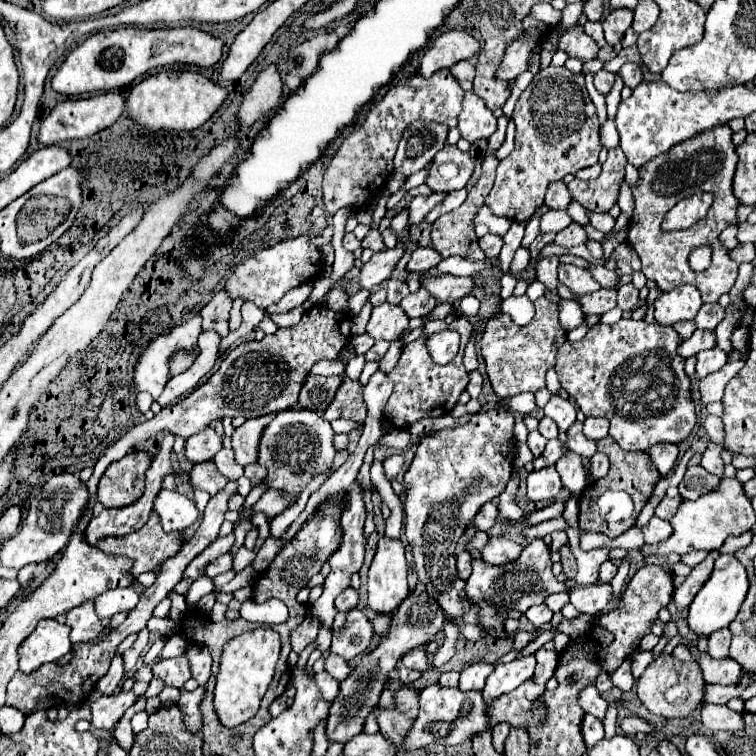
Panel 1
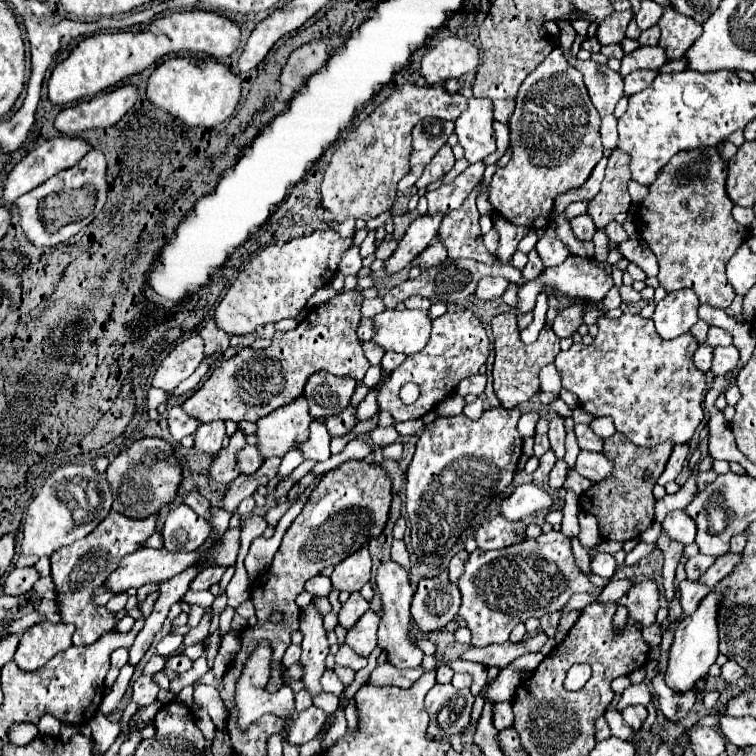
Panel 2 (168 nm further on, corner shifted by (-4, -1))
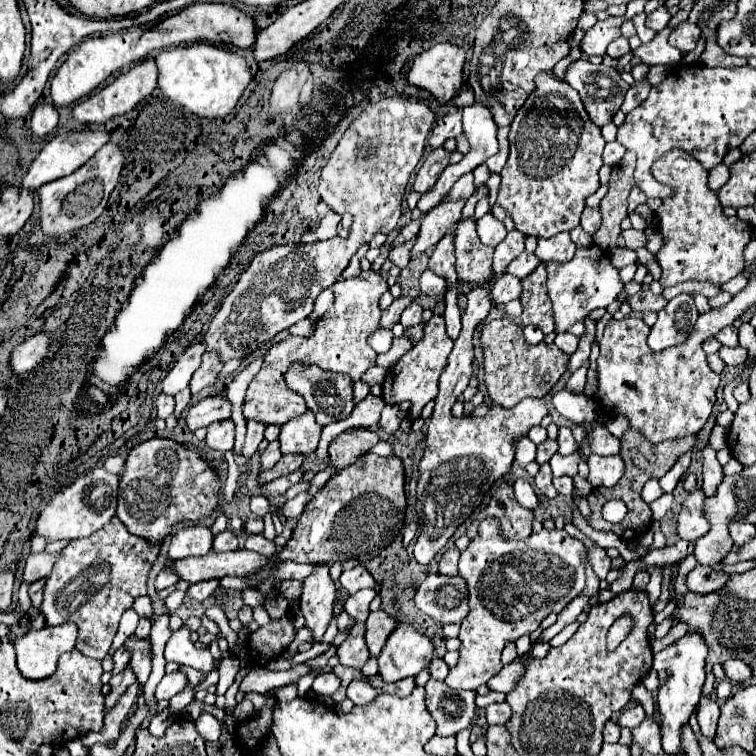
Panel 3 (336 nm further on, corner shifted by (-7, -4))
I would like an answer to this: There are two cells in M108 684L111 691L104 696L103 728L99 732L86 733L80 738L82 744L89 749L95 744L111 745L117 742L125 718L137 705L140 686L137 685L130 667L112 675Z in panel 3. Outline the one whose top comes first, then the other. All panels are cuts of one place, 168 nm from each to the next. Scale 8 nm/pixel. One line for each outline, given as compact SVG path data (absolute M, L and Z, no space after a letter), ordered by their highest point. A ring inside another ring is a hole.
M128 666L119 674L112 675L108 683L111 691L109 691L108 695L104 696L104 716L107 716L107 714L120 703L120 697L123 696L123 694L128 691L130 685L135 684L135 682L135 675Z
M136 682L130 685L128 691L120 697L120 703L107 716L104 716L104 724L101 731L91 731L80 738L85 747L91 749L95 744L111 745L117 742L123 722L126 720L125 718L136 708L139 689L140 686Z

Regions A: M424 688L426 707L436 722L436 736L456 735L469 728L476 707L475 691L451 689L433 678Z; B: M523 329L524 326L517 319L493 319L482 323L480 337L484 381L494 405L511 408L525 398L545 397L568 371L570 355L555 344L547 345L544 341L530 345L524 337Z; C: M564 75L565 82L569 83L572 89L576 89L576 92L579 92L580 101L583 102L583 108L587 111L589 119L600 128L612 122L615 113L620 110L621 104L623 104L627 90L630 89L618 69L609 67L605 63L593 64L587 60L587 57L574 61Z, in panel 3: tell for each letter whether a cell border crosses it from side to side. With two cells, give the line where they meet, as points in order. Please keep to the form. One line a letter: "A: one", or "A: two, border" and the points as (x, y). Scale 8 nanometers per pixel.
A: one
B: one
C: one

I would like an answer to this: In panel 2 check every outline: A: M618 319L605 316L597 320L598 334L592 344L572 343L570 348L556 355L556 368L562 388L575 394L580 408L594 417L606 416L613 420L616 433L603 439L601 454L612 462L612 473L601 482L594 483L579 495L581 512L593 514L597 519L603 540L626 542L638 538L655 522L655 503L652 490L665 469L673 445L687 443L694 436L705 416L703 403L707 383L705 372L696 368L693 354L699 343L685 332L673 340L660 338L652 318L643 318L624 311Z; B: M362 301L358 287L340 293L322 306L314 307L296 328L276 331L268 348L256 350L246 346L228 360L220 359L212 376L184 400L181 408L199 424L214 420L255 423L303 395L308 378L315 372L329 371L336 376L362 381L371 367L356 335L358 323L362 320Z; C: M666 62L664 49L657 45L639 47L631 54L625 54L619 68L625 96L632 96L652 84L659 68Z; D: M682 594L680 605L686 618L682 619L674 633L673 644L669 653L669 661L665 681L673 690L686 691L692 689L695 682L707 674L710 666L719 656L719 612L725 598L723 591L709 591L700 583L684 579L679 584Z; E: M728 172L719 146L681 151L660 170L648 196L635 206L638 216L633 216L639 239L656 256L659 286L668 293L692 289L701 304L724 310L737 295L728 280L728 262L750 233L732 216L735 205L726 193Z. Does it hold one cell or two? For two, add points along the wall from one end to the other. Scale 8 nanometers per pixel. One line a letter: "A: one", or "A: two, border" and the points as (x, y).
A: two, border (616, 433), (621, 433), (634, 444), (645, 447), (663, 441), (670, 441), (673, 444)
B: one
C: two, border (657, 71), (639, 68), (629, 73), (623, 79)
D: two, border (709, 591), (700, 600), (697, 608), (686, 616)
E: one

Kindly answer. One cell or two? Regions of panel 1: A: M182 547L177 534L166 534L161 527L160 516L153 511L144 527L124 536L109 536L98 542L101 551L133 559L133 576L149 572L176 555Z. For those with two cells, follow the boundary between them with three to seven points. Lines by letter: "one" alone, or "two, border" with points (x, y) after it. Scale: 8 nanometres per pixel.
A: one

